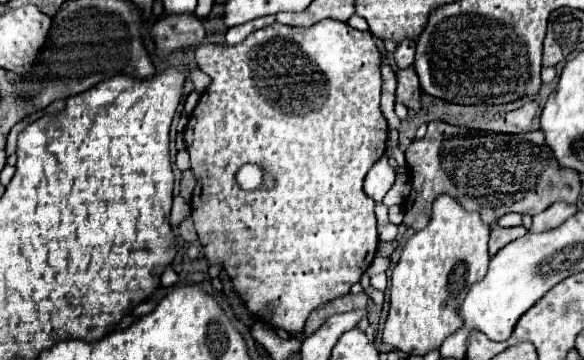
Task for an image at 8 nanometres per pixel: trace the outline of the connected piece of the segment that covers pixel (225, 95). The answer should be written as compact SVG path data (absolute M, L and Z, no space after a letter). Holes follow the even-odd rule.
M320 20L318 24L310 28L292 28L284 26L280 22L274 22L262 30L256 30L246 40L242 40L236 46L216 46L206 44L196 48L196 62L198 68L212 78L210 86L202 94L198 106L194 108L192 116L188 118L186 130L184 130L184 142L186 150L192 160L192 174L196 178L196 188L192 194L192 220L196 226L196 232L200 236L200 244L204 248L204 256L208 264L222 266L228 276L232 278L234 290L244 300L250 314L254 314L258 320L268 322L274 328L286 330L288 334L300 334L304 332L304 322L312 310L318 306L346 296L350 292L350 286L360 280L360 276L366 272L366 268L372 264L376 246L378 246L378 232L376 232L376 216L374 216L374 200L370 200L364 190L362 182L368 174L368 170L374 166L374 162L386 152L386 140L388 140L388 122L380 112L380 90L382 90L382 78L380 78L380 64L382 56L374 44L374 36L366 30L354 30L346 22L340 20ZM244 164L256 164L264 170L266 176L276 178L274 190L242 190L236 182L236 172Z

